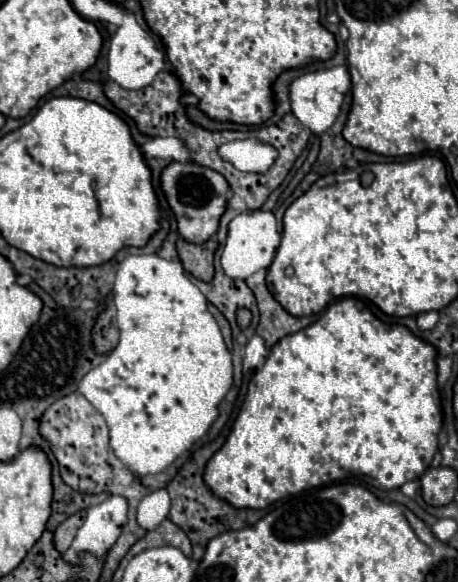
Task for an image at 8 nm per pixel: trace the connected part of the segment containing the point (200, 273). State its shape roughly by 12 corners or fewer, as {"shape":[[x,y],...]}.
{"shape":[[215,238],[203,244],[177,240],[179,260],[201,282],[213,278]]}

